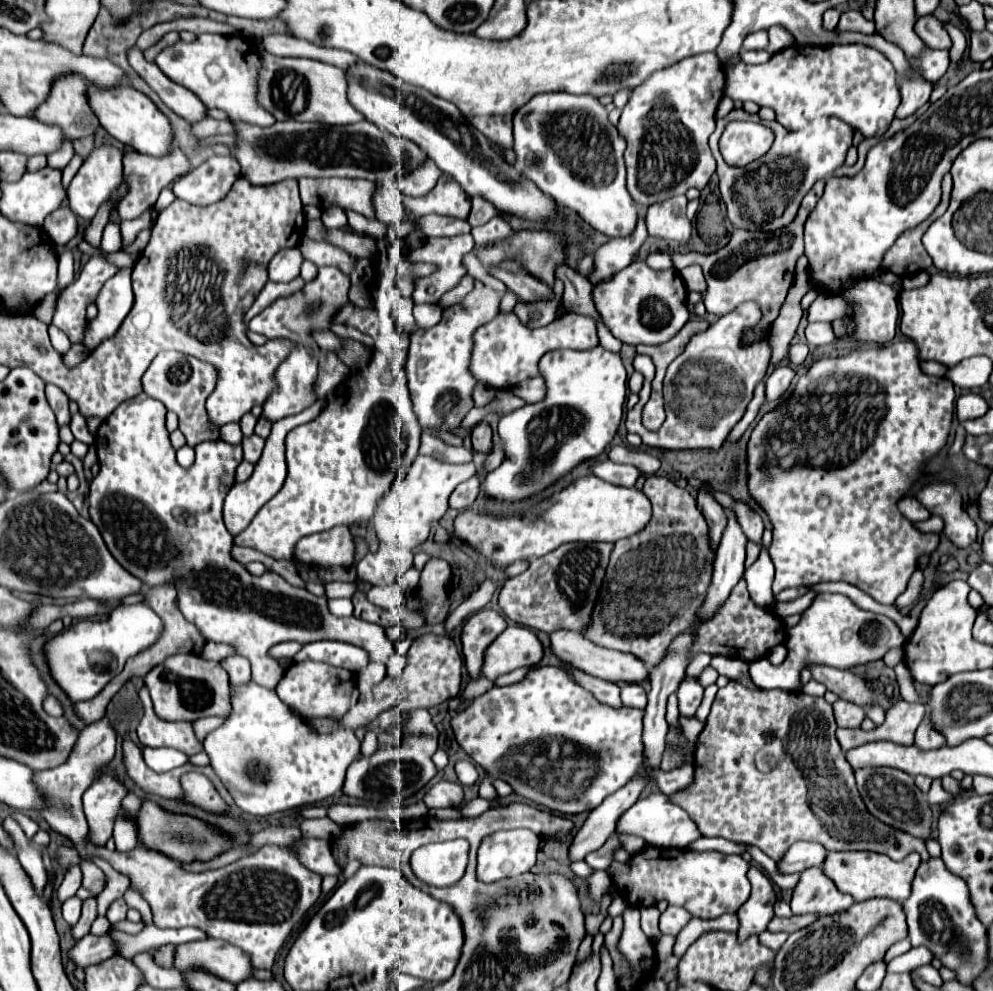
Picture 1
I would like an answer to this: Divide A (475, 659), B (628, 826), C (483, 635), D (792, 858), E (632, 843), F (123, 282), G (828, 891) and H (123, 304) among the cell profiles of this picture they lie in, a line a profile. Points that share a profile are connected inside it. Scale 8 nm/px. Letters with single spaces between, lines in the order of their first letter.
A C
B
D
E
F H
G

